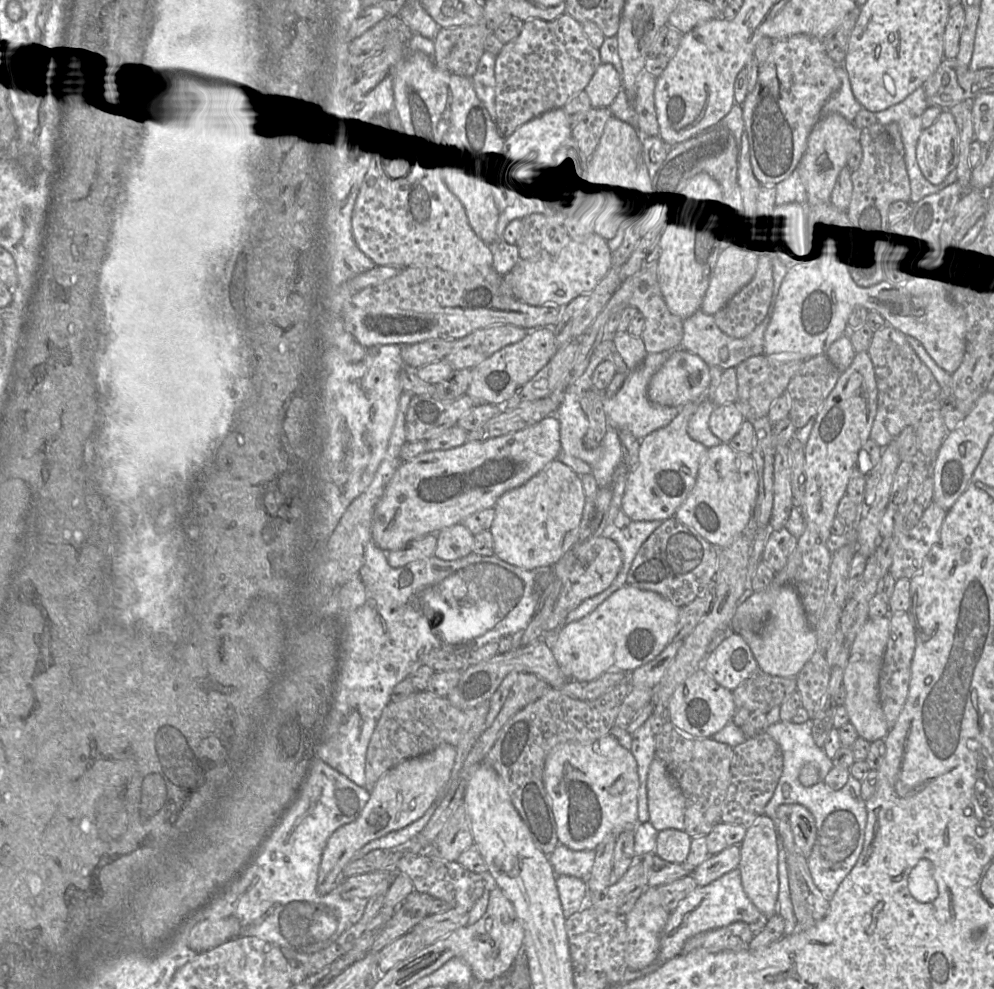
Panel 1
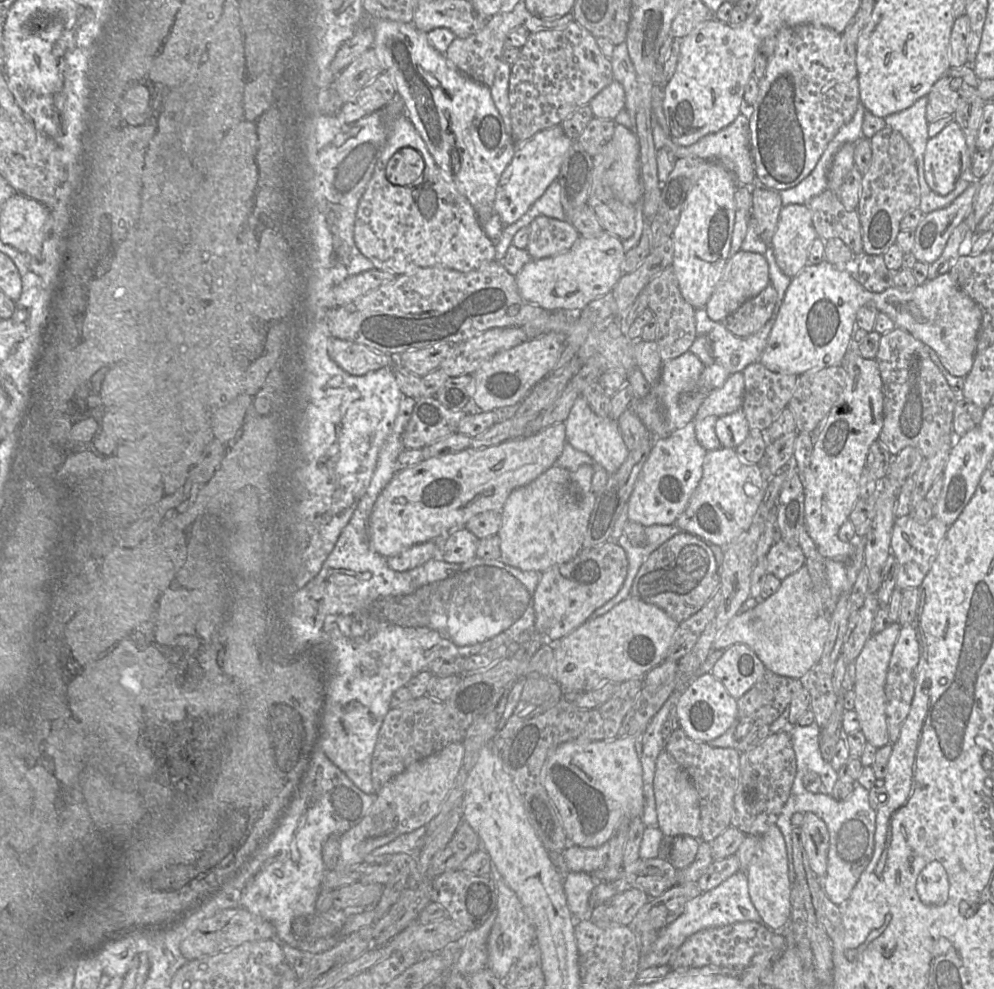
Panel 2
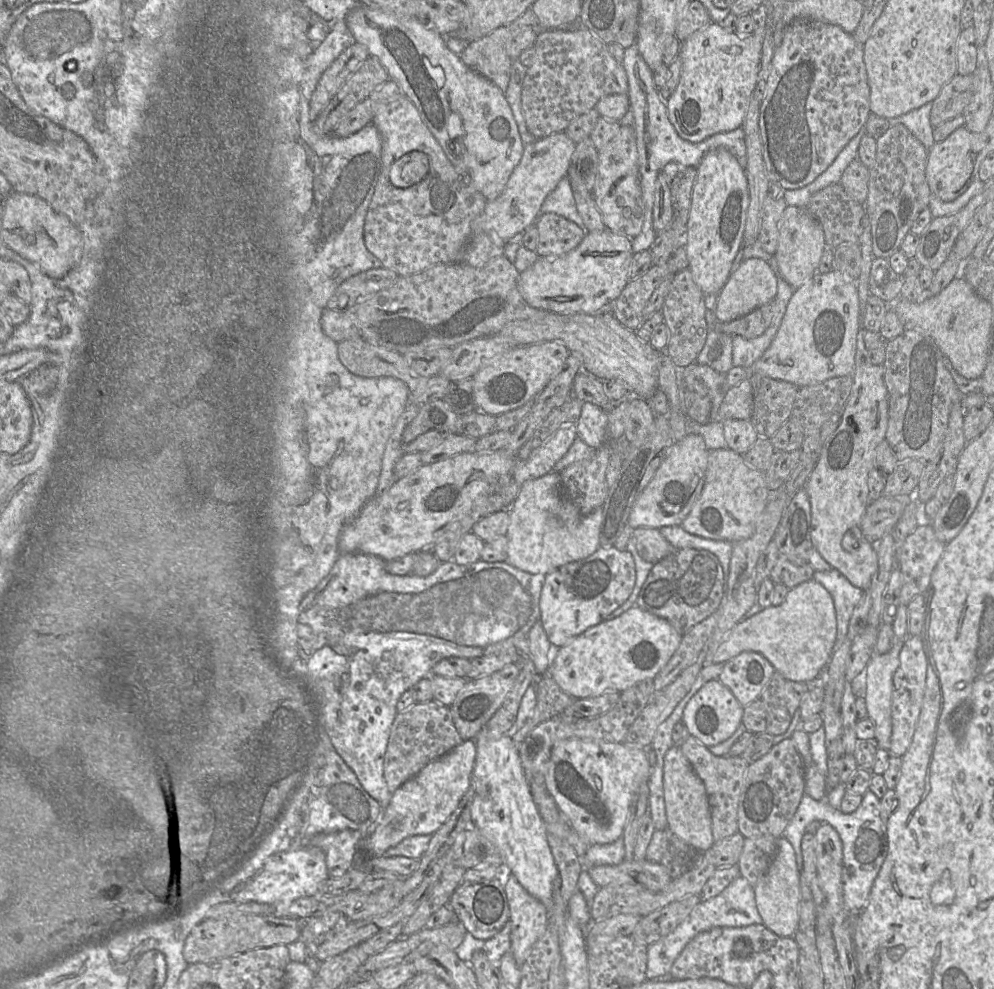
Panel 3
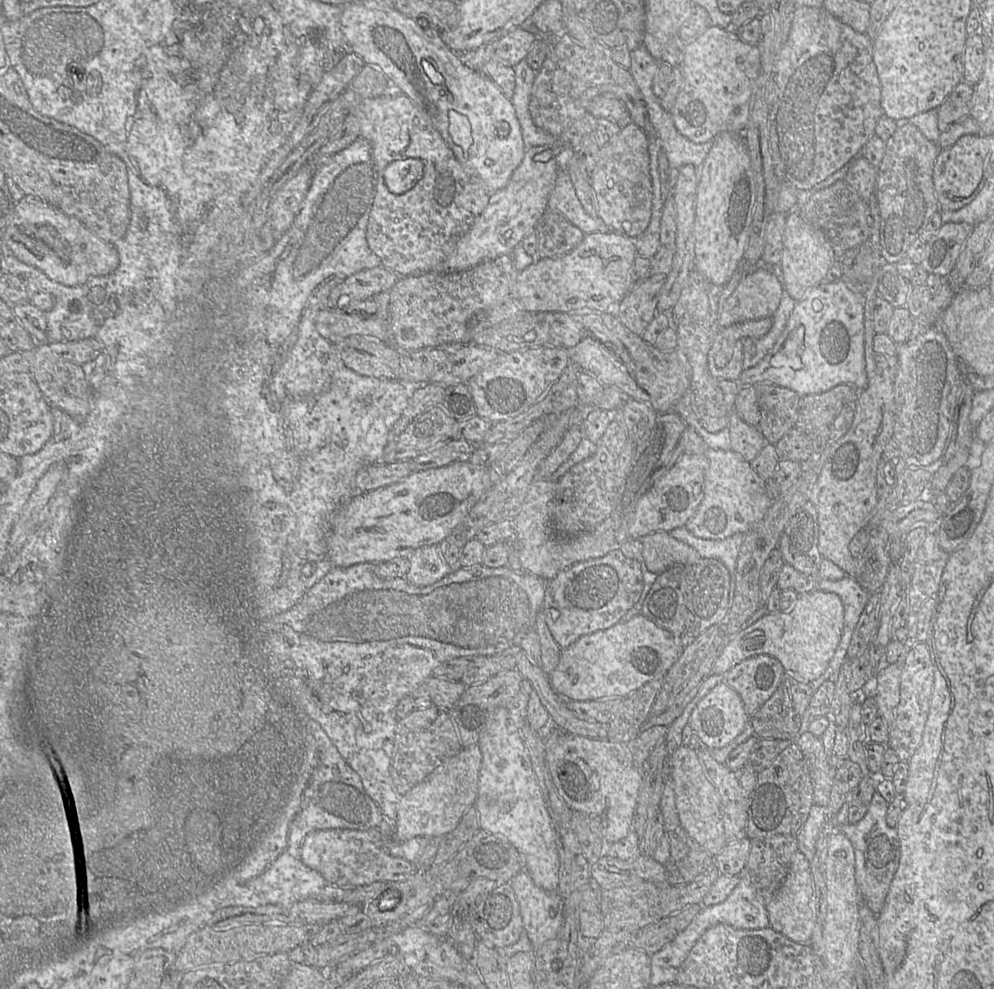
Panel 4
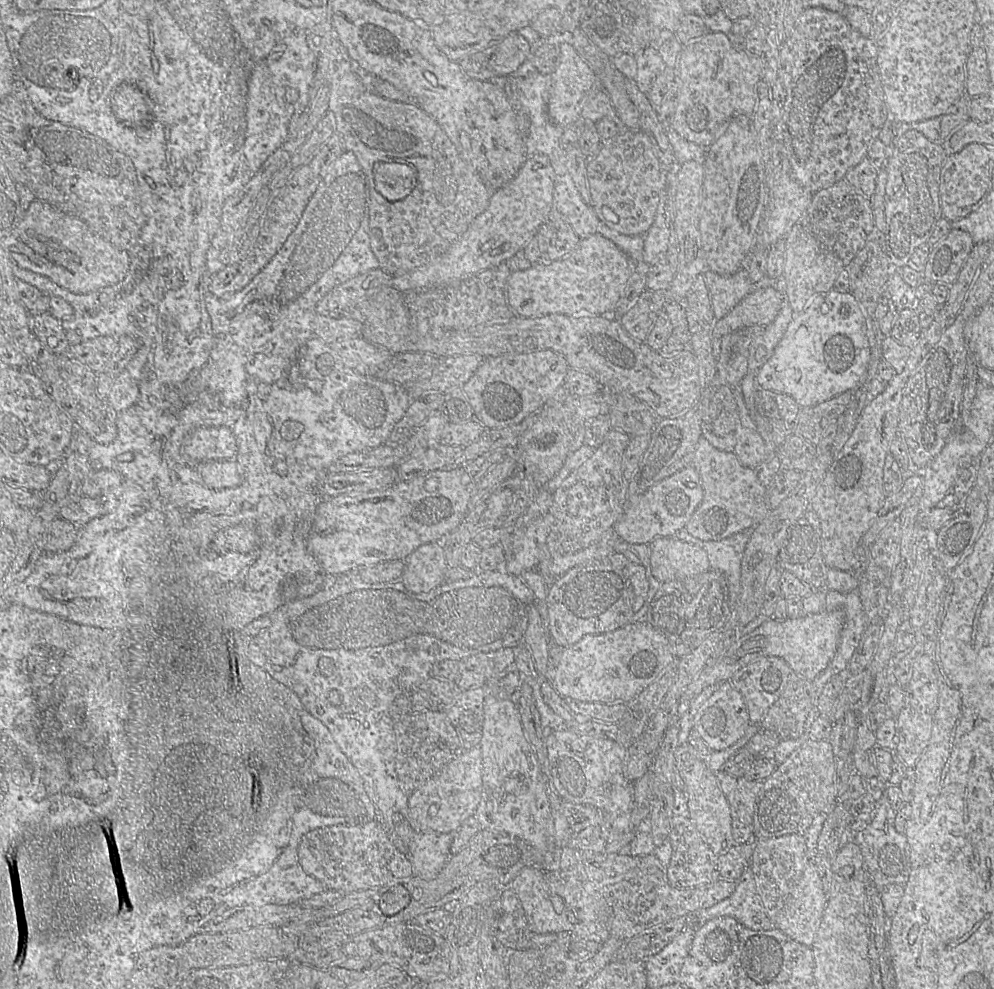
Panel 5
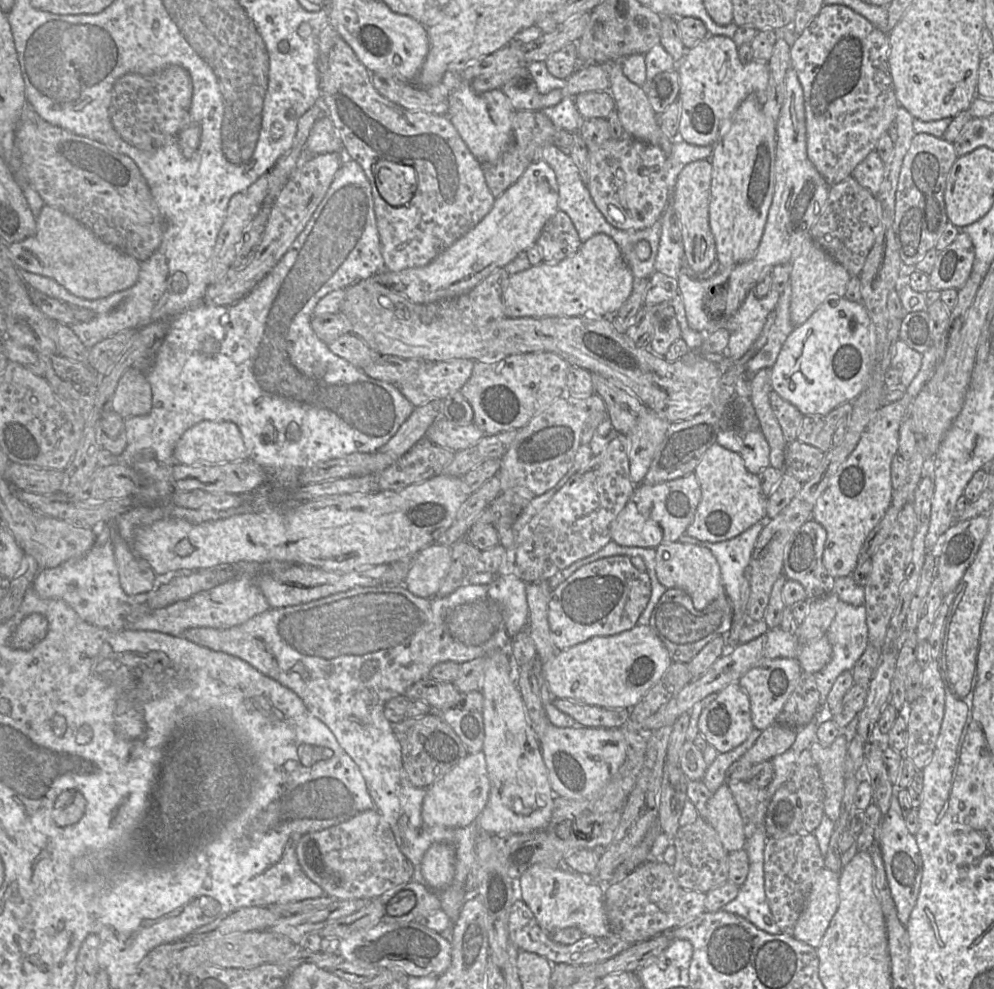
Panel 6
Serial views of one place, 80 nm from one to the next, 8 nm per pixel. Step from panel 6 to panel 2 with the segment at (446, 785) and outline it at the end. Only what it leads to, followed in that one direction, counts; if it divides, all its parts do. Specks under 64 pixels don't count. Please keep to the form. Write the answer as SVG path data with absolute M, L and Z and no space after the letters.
M462 742L451 743L440 751L412 763L388 781L377 793L369 814L340 835L340 855L335 869L345 869L363 862L371 853L402 834L428 825L441 810L452 789L464 758Z

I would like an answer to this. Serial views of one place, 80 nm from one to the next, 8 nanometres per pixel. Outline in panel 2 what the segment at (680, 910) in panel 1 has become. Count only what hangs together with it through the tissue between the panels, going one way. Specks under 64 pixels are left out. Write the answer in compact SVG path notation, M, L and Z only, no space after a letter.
M738 870L716 888L701 893L686 904L683 913L662 929L648 951L641 955L641 969L668 965L686 939L696 932L746 921L762 923L750 900L746 873Z

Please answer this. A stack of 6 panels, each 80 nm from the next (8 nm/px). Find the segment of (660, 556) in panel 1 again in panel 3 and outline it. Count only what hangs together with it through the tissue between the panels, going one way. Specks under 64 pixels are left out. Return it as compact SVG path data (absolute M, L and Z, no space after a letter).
M693 548L676 549L653 564L637 597L637 605L669 622L682 636L720 607L725 595L723 568L711 552Z

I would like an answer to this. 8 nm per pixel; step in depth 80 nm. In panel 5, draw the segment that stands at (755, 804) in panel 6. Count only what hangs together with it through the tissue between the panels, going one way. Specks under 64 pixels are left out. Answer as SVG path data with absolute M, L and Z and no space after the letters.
M716 772L721 789L729 801L732 816L732 835L735 843L756 841L754 811L756 796L763 782L736 777L727 772Z

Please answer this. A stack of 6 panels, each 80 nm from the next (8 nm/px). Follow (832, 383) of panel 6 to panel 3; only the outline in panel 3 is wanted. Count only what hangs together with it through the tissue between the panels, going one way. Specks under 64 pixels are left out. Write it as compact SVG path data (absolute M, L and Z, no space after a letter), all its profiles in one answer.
M839 271L816 273L801 287L794 289L781 325L763 355L749 368L732 367L726 374L727 386L733 387L753 374L809 386L839 376L851 376L855 367L855 345L859 331L859 295L855 285Z

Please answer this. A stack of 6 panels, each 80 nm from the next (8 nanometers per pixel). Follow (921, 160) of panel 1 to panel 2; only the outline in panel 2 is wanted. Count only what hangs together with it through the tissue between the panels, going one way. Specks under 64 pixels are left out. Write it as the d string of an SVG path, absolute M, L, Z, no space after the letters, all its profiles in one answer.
M955 120L928 139L923 167L929 187L943 196L955 189L958 180L969 183L977 180L972 172L972 156L964 133Z

